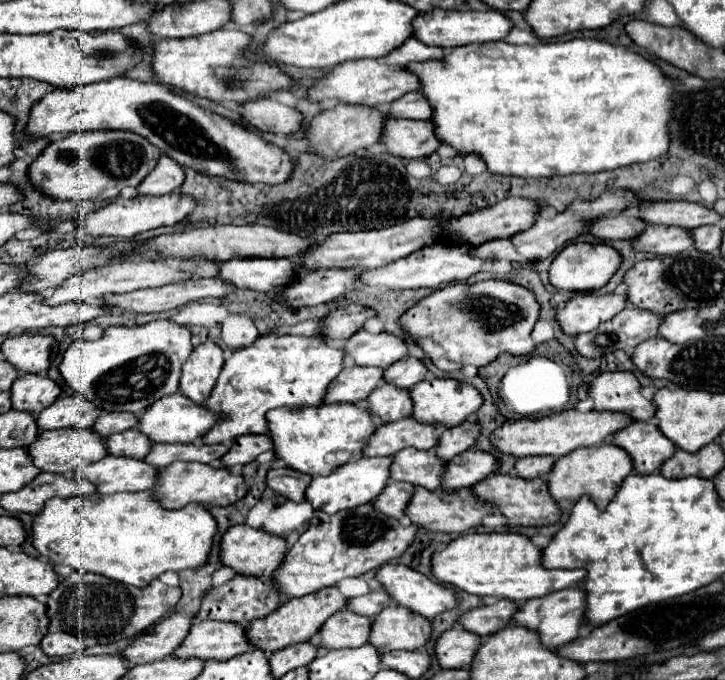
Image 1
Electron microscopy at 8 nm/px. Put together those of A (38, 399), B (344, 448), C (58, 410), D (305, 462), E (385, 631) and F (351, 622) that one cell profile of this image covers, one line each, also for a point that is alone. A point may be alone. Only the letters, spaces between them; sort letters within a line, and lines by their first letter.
A
B D
C
E
F

